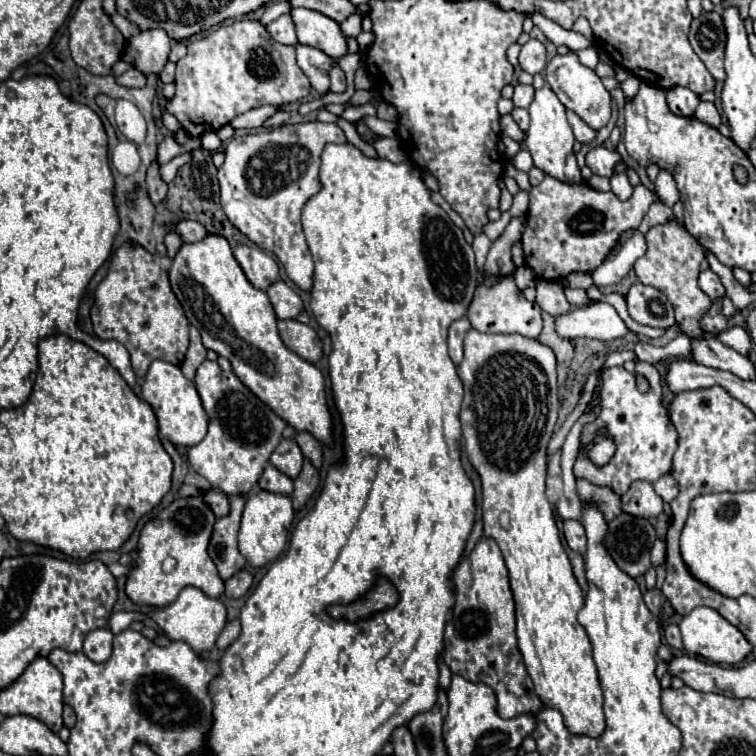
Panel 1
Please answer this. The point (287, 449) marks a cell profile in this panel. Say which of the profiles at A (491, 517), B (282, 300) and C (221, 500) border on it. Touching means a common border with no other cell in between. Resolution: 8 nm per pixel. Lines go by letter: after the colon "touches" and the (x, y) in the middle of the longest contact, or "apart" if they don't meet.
A: apart
B: apart
C: apart

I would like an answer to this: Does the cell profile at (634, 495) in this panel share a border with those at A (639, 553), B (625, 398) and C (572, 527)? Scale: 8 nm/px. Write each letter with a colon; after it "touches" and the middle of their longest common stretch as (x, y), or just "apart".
A: touches (635, 515)
B: touches (633, 482)
C: apart

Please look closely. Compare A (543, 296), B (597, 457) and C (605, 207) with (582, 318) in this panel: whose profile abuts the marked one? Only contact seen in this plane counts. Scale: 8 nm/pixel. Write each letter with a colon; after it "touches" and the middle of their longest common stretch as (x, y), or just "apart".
A: touches (564, 312)
B: apart
C: apart

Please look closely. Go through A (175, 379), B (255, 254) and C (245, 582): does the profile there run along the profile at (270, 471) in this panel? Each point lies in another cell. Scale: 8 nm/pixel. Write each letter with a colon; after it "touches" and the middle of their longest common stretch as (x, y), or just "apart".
A: apart
B: apart
C: apart

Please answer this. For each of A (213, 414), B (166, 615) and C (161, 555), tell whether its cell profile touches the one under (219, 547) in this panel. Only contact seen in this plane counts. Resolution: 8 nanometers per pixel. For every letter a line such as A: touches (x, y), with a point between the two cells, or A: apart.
A: touches (239, 494)
B: apart
C: touches (209, 553)

